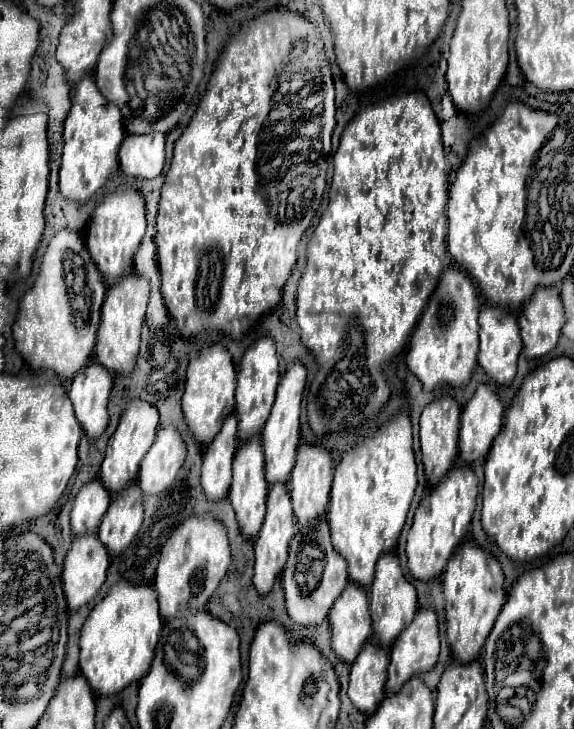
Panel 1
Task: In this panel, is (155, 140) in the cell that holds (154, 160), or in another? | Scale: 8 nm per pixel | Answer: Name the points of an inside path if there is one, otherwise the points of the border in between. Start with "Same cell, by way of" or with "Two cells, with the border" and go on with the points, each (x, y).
Same cell, by way of (155, 150)

